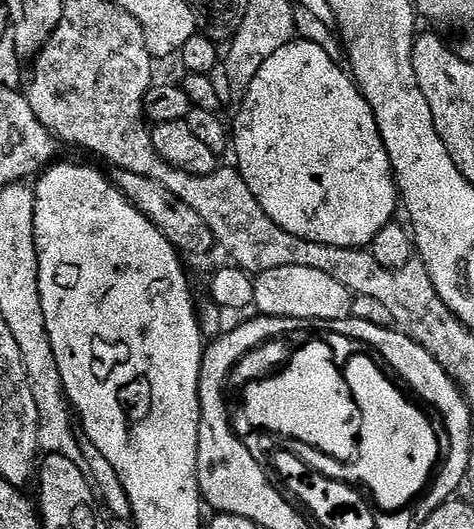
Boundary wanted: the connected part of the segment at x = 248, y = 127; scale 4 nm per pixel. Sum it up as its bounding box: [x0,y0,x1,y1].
[231,38,399,249]

